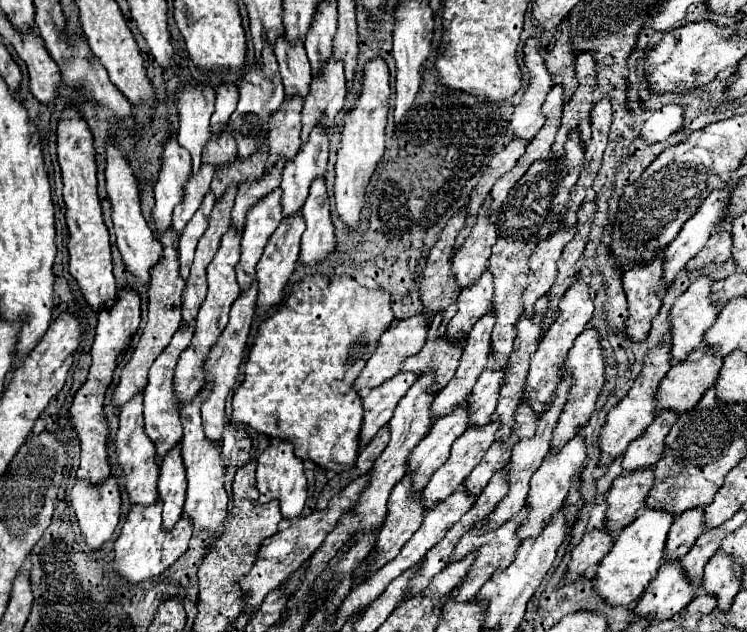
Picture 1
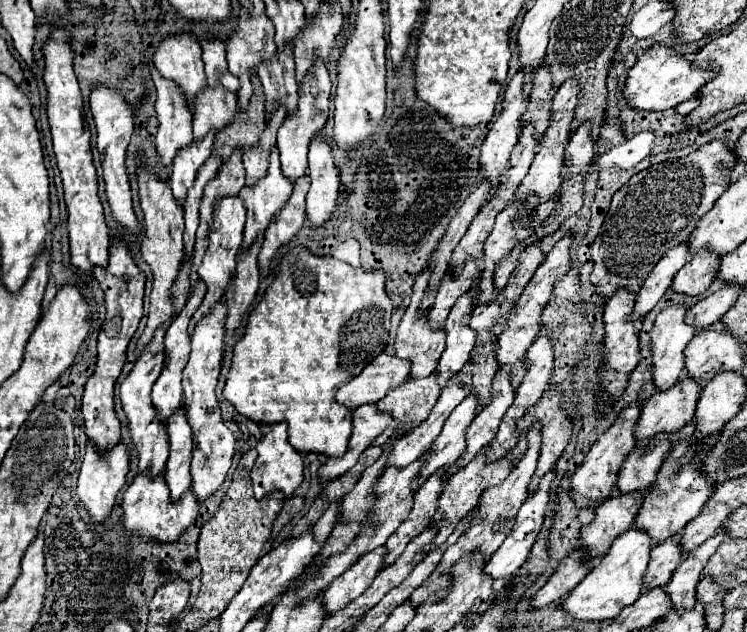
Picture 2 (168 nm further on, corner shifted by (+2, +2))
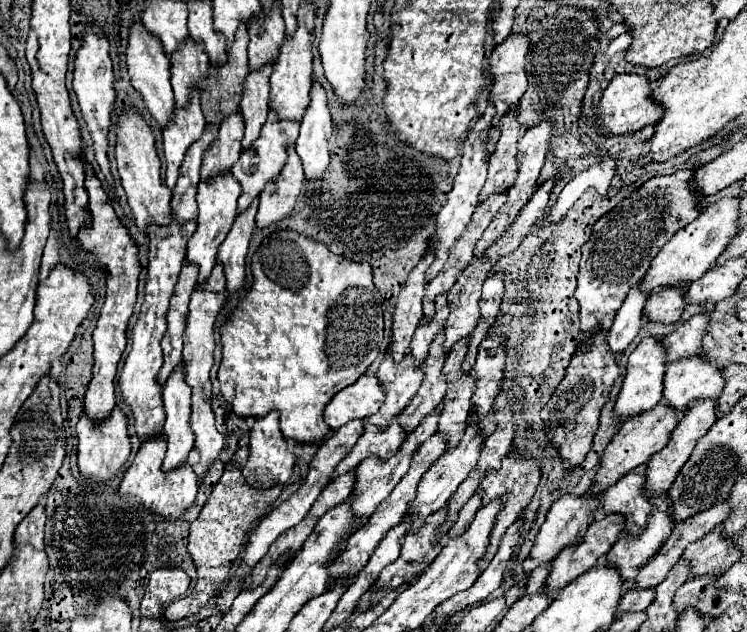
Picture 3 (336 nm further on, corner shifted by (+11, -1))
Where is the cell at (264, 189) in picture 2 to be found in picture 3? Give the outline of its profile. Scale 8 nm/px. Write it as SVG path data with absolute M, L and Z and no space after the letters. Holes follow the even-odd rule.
M274 113L268 115L268 121L264 123L260 137L246 151L242 151L238 163L232 167L232 175L242 185L242 195L238 199L238 213L248 209L248 205L254 199L258 199L258 195L264 191L264 187L280 175L280 169L284 167L284 161L288 155L286 149L288 149L288 145L296 143L296 137L298 137L298 123L296 121L282 121Z

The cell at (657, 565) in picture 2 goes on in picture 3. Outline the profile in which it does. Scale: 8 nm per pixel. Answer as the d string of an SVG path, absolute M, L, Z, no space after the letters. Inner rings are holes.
M628 587L622 601L620 601L620 613L626 611L644 611L652 601L654 601L654 593L656 589L636 589L636 587Z

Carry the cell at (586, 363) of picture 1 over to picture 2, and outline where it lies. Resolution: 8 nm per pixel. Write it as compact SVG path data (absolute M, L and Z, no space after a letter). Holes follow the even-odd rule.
M555 388L545 390L545 394L541 396L541 400L539 400L535 406L529 408L529 414L523 418L523 422L517 424L519 440L517 440L517 444L513 446L513 450L509 452L509 460L511 460L511 466L513 466L513 468L515 468L515 464L525 456L525 452L527 452L527 446L529 446L527 432L529 432L529 428L531 428L535 422L541 424L541 450L539 450L539 464L537 464L537 470L535 470L533 480L531 480L531 486L533 486L533 488L535 488L537 482L555 466L555 462L559 460L561 452L565 450L565 446L567 446L567 442L569 442L569 438L571 438L571 420L569 420L569 416L567 416L565 410L563 410L563 400L561 400L561 392L559 392L559 390L555 390Z

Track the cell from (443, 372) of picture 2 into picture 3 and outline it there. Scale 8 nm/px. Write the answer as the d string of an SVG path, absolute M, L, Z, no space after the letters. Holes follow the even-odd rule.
M440 331L432 345L430 345L430 353L428 359L424 361L424 381L416 393L416 397L410 401L410 405L404 409L402 417L400 417L400 425L410 433L412 429L418 427L418 423L430 413L434 411L434 407L442 401L444 393L446 393L446 377L444 377L444 361L446 361L446 353L444 353L444 331Z

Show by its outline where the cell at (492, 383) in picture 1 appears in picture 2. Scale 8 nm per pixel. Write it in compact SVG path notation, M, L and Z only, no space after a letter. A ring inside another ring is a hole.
M469 394L447 418L441 434L431 446L427 462L419 470L419 476L413 480L413 490L417 490L441 466L453 464L465 452L465 430L473 422L475 414L477 414L477 396Z

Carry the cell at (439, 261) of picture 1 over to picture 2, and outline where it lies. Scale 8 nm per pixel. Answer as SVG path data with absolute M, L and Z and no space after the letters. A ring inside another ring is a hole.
M429 268L423 270L417 280L415 280L415 286L413 286L413 296L411 296L411 304L399 324L399 330L397 330L397 336L395 336L395 356L397 358L407 358L411 360L411 378L425 378L429 374L433 374L433 370L437 368L437 362L439 362L439 356L445 348L445 330L431 330L429 324L427 324L427 312L423 316L417 318L419 314L419 304L421 304L421 298L423 298L423 292L425 292L425 286L427 286L427 280L429 280Z

